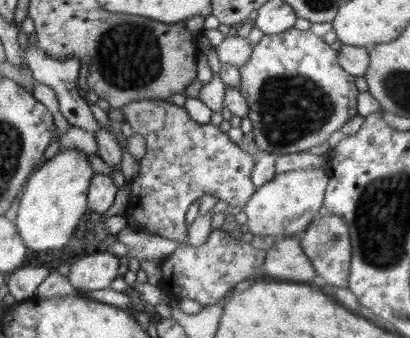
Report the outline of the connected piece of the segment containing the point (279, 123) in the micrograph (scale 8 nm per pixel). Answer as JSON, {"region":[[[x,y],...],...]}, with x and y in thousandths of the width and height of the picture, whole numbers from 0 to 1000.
{"region":[[[715,80],[683,101],[646,104],[583,207],[590,225],[583,269],[602,296],[605,349],[617,367],[610,399],[620,426],[651,453],[702,456],[788,429],[812,391],[834,385],[834,373],[871,337],[876,269],[863,249],[866,234],[827,195],[822,148],[756,89],[732,92]]]}

